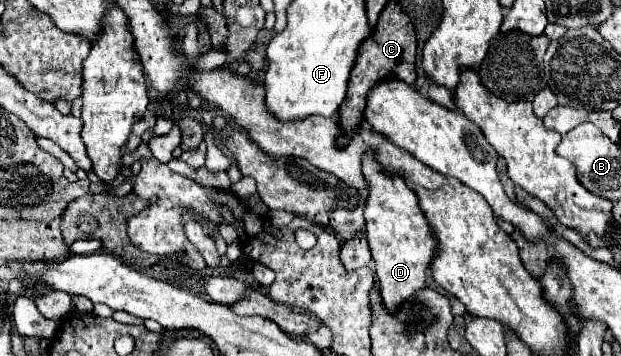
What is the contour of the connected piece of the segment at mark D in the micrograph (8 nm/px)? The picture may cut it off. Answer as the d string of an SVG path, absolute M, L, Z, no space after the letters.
M369 151L363 155L363 175L369 183L369 197L365 205L365 235L375 261L375 273L381 283L381 297L389 313L397 313L401 303L411 299L425 287L427 269L437 257L437 239L431 233L431 225L425 219L417 195L407 189L401 177L391 177L381 169Z

